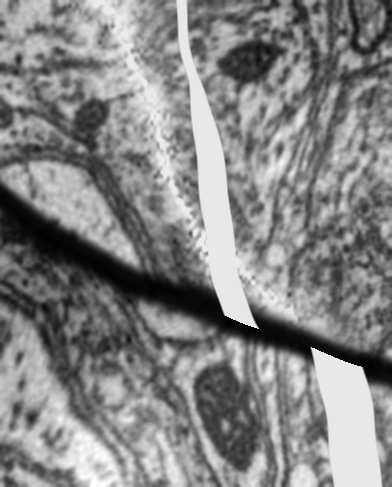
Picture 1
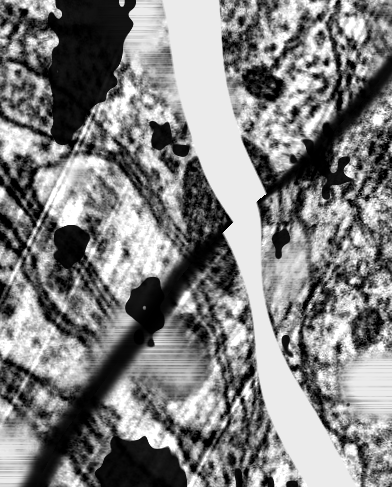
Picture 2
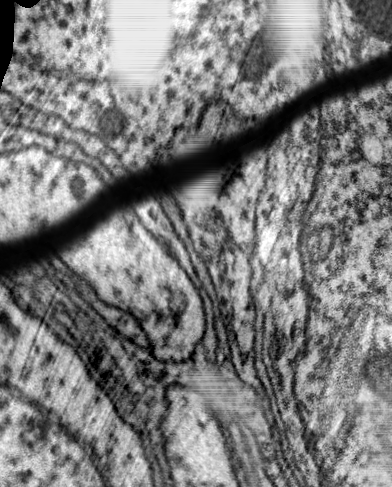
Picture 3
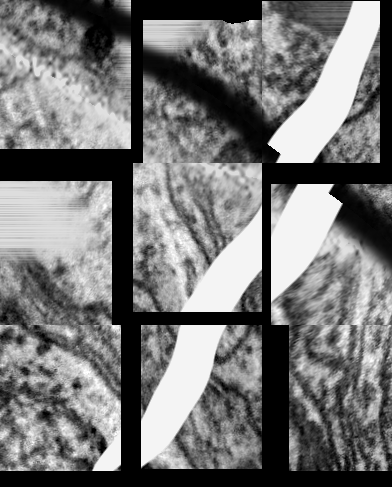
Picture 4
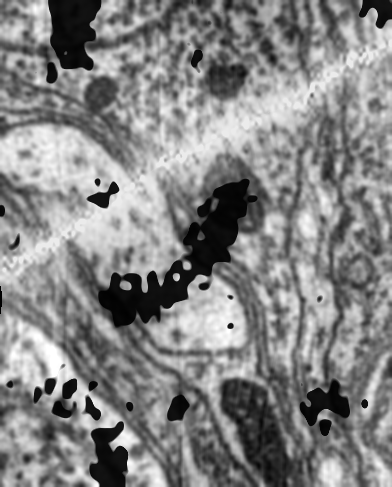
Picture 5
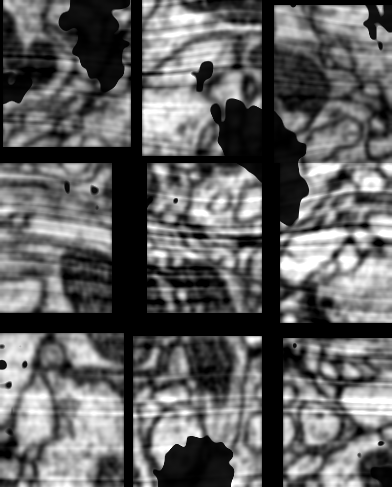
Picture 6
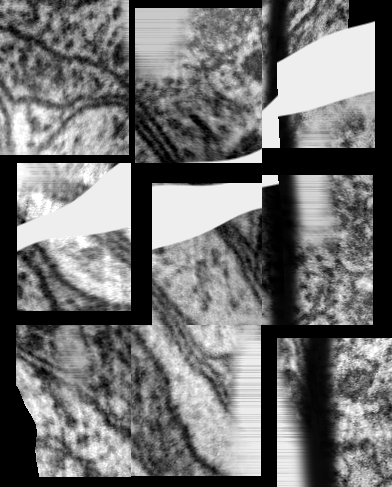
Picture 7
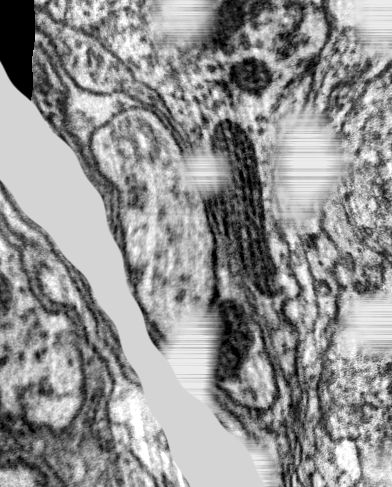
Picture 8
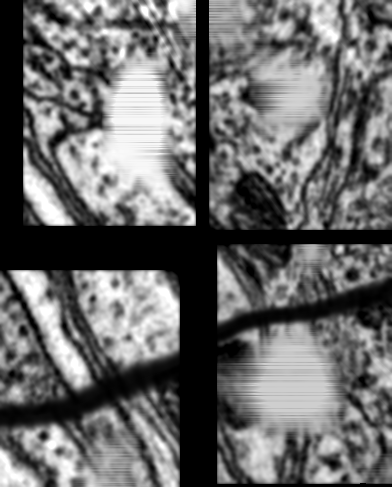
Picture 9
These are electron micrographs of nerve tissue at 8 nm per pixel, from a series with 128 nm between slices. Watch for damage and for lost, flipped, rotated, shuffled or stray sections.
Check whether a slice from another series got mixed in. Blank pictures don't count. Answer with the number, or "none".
6

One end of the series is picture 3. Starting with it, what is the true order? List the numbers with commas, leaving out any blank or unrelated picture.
3, 4, 5, 1, 9, 7, 2, 8

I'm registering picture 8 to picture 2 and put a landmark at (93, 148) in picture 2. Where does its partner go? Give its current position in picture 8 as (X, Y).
(131, 103)

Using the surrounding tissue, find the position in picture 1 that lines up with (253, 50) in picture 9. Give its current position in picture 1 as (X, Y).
(243, 15)

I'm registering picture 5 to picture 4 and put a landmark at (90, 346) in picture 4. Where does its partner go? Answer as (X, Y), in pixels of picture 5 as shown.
(98, 366)

